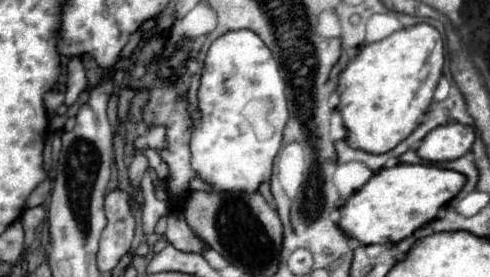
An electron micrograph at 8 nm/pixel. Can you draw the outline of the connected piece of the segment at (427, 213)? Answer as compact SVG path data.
M400 163L392 169L380 169L372 181L360 187L356 195L342 205L342 217L338 225L344 229L344 233L364 245L398 243L410 237L416 229L434 221L438 211L460 193L464 183L466 177L462 173L436 165Z

